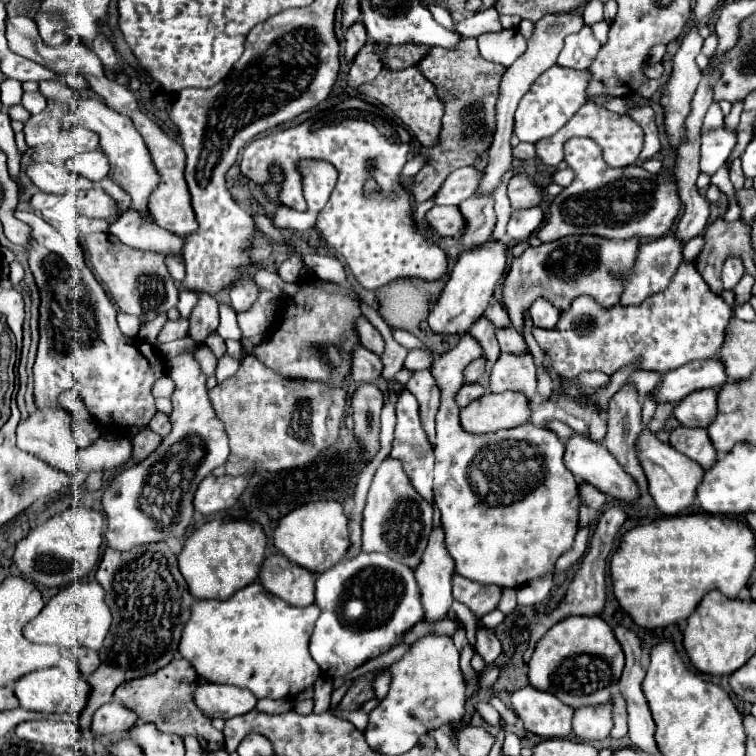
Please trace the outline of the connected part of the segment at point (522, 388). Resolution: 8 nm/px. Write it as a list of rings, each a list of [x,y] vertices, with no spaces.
[[[500,353],[492,367],[488,389],[494,393],[518,391],[530,401],[536,395],[536,367],[530,353]]]

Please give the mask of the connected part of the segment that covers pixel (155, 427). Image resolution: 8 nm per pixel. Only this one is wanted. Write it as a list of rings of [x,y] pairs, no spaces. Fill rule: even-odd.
[[[156,413],[152,419],[150,419],[150,423],[148,423],[148,427],[152,429],[152,431],[156,431],[158,435],[162,435],[162,437],[166,437],[170,431],[172,431],[172,423],[170,423],[170,417],[166,415],[166,413]]]

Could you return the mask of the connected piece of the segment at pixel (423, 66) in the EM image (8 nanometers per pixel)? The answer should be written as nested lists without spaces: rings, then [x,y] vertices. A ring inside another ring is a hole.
[[[462,37],[456,49],[442,49],[434,47],[424,61],[418,65],[420,73],[434,83],[436,95],[444,103],[444,117],[442,117],[442,133],[438,137],[436,147],[420,147],[418,155],[426,157],[428,163],[414,175],[410,183],[410,197],[414,209],[430,199],[434,191],[444,183],[446,175],[456,171],[458,167],[474,165],[476,159],[490,149],[494,131],[496,131],[496,101],[500,93],[500,79],[506,71],[504,65],[490,63],[478,55],[476,49],[476,39],[472,37]],[[476,113],[480,117],[478,123],[466,121],[468,115]]]

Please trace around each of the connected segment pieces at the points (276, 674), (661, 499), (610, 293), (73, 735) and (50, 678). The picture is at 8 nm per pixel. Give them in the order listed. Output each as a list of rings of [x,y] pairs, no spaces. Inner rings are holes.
[[[260,581],[250,583],[248,587],[236,591],[230,599],[226,601],[196,601],[192,607],[192,615],[184,627],[182,643],[178,651],[182,653],[184,659],[188,659],[198,675],[210,683],[218,685],[234,685],[242,689],[250,689],[258,699],[292,699],[300,691],[308,689],[314,685],[314,681],[322,675],[320,667],[310,659],[308,653],[308,641],[310,641],[310,631],[320,616],[319,607],[308,605],[308,607],[294,607],[282,601],[280,597],[268,593]]]
[[[650,395],[644,397],[644,409],[642,409],[642,419],[644,419],[644,433],[640,435],[638,439],[638,457],[640,457],[640,463],[644,467],[644,473],[648,477],[648,491],[656,503],[656,507],[664,513],[664,515],[680,515],[682,511],[686,511],[694,499],[696,499],[696,487],[700,485],[702,481],[702,475],[704,475],[704,469],[688,459],[686,455],[678,453],[672,445],[664,445],[654,433],[648,431],[648,419],[654,415],[654,409],[656,409],[656,403]]]
[[[570,235],[554,243],[542,243],[540,247],[528,247],[520,257],[512,259],[504,279],[502,299],[512,325],[522,333],[528,309],[536,297],[544,297],[558,311],[566,311],[576,297],[590,295],[598,305],[610,309],[618,303],[618,295],[622,293],[622,283],[616,281],[610,273],[622,273],[626,267],[630,267],[630,263],[634,263],[638,243],[640,239],[606,241]]]
[[[34,719],[22,721],[14,729],[20,739],[42,743],[42,745],[56,745],[56,747],[70,747],[80,739],[80,729],[72,719]]]
[[[52,667],[46,671],[34,671],[32,675],[24,675],[22,679],[18,679],[18,683],[14,683],[14,691],[18,693],[20,707],[26,711],[38,711],[38,713],[54,715],[54,717],[78,719],[80,713],[86,709],[88,695],[90,695],[90,685],[86,681],[84,683],[78,681],[80,677],[82,677],[80,671],[72,671],[70,673],[70,687],[68,687],[64,673],[58,667]]]

